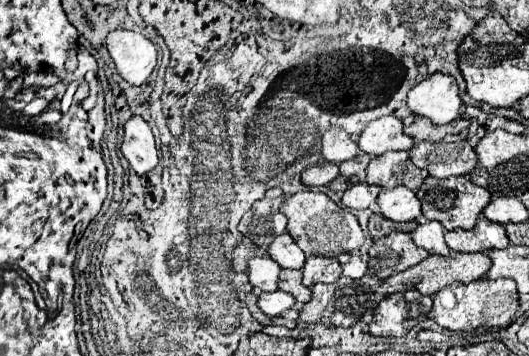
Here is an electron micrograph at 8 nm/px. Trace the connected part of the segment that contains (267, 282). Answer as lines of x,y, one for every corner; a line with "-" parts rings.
269,256
251,258
249,262
249,282
261,292
275,292
279,284
281,266

